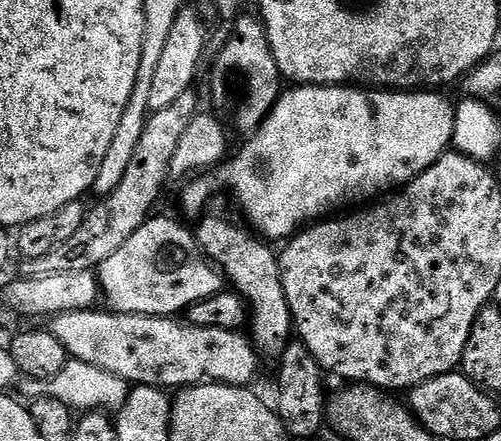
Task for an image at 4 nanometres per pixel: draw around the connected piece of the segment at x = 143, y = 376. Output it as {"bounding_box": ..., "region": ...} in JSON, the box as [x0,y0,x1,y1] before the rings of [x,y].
{"bounding_box":[51,309,259,389],"region":[[[108,309],[63,313],[52,316],[51,323],[53,335],[63,341],[72,358],[87,361],[89,365],[99,365],[99,369],[107,369],[107,373],[115,373],[131,385],[184,389],[197,387],[200,383],[225,383],[228,387],[249,387],[257,375],[259,352],[250,336],[241,331],[199,329],[177,317],[119,315]]]}

